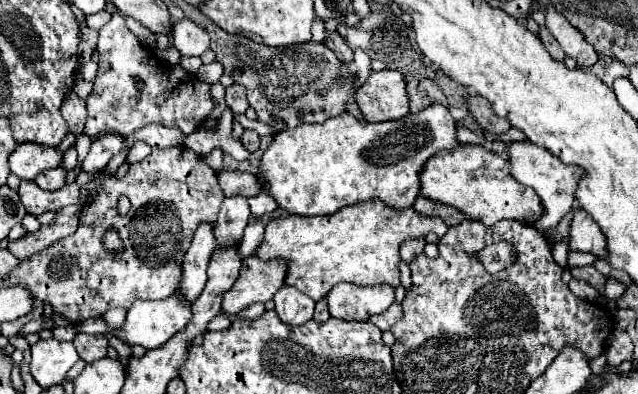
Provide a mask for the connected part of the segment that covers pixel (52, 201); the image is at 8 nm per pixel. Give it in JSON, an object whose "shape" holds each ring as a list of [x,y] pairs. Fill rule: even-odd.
{"shape":[[[21,181],[19,197],[27,213],[41,215],[45,211],[61,211],[65,205],[79,203],[79,187],[73,183],[73,185],[65,185],[59,191],[43,191],[35,183]]]}

